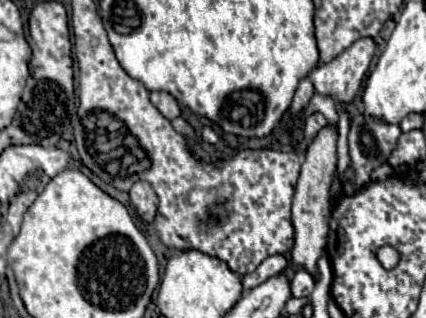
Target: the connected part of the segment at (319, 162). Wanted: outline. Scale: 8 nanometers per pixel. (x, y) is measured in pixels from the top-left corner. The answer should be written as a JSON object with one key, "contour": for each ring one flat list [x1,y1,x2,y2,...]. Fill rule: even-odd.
{"contour":[[328,124,308,144,304,152,304,162,302,162,300,178,296,184,294,200,292,200,292,224,296,230,292,260,296,266,306,268,312,276,316,274,318,258,326,254,328,220,330,220,330,186,332,186,332,180,336,178,336,162,338,162,336,140,338,140,338,128,336,124]]}

